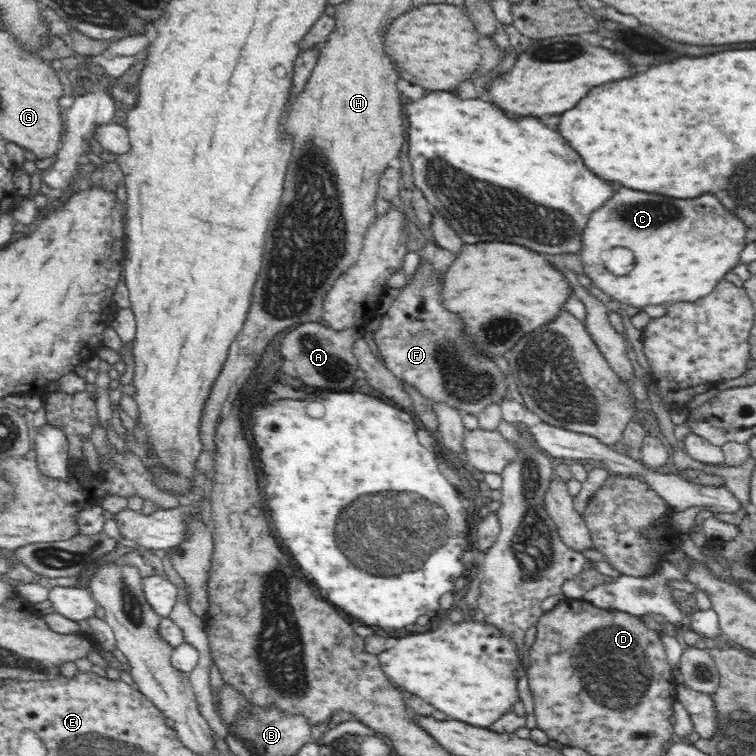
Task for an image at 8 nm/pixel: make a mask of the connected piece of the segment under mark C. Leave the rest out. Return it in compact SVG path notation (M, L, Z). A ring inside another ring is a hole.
M620 186L602 210L594 210L594 218L590 218L586 230L582 230L582 254L579 254L579 259L583 273L592 284L623 307L634 306L642 311L646 306L666 307L670 302L694 302L710 294L724 275L740 264L739 258L746 246L744 236L747 227L722 210L722 204L710 194L680 200ZM706 210L726 218L722 234L704 238L696 232L696 220L700 212ZM618 246L632 250L636 257L630 275L614 276L604 268L602 252Z

